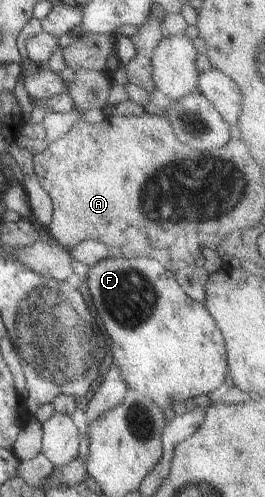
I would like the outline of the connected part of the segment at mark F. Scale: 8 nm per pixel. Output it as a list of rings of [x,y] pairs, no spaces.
[[[104,257],[89,265],[86,288],[92,306],[102,320],[102,328],[110,342],[112,360],[128,389],[136,389],[158,408],[173,402],[184,402],[200,394],[209,395],[227,381],[225,344],[214,319],[202,303],[192,300],[178,286],[173,274],[152,257]]]

